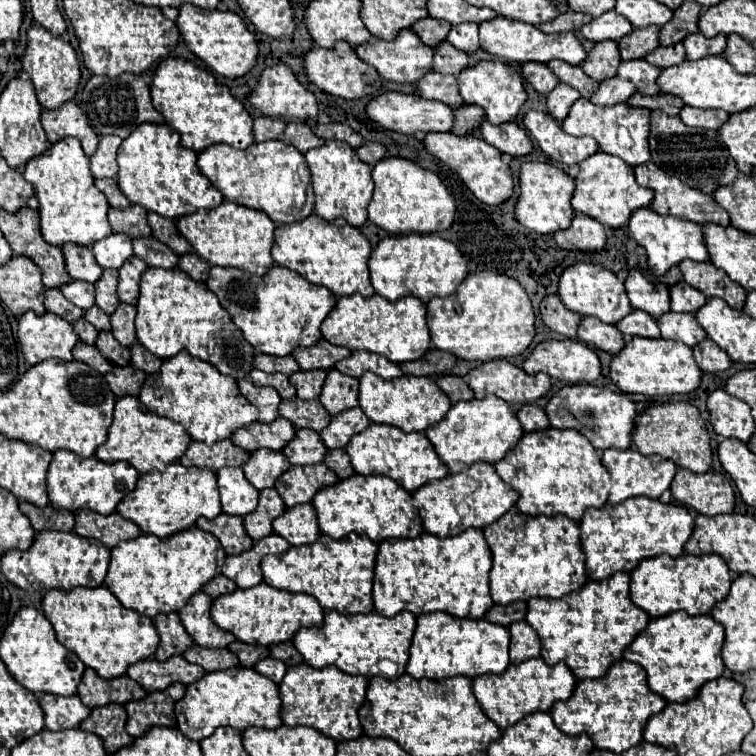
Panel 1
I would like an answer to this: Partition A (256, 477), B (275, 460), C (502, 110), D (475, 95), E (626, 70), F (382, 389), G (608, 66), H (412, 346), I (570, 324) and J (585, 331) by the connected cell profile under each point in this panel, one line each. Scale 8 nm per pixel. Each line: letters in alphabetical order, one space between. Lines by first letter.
A B
C D
E
F
G
H
I
J

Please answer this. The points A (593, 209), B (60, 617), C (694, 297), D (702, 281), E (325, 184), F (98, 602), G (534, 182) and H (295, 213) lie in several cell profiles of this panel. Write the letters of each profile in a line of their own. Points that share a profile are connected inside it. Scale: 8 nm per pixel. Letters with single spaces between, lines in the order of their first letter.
A
B F
C
D
E
G
H

